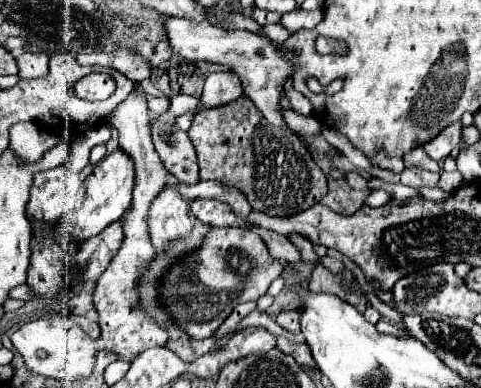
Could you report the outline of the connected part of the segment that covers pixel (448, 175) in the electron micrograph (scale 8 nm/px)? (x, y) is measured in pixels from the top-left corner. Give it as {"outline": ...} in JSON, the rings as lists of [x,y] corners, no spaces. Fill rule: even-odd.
{"outline":[[[442,172],[440,180],[438,180],[438,190],[450,192],[454,188],[458,188],[464,182],[464,178],[460,176],[460,172]]]}

